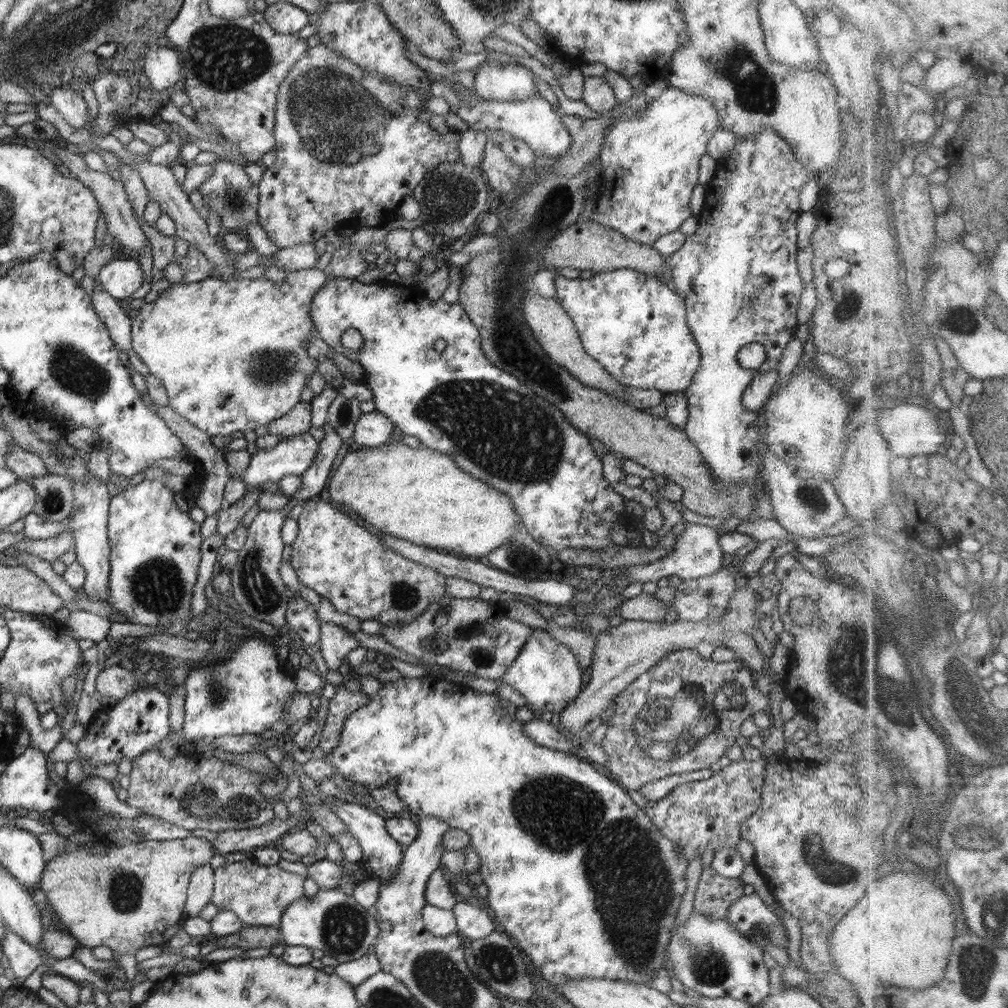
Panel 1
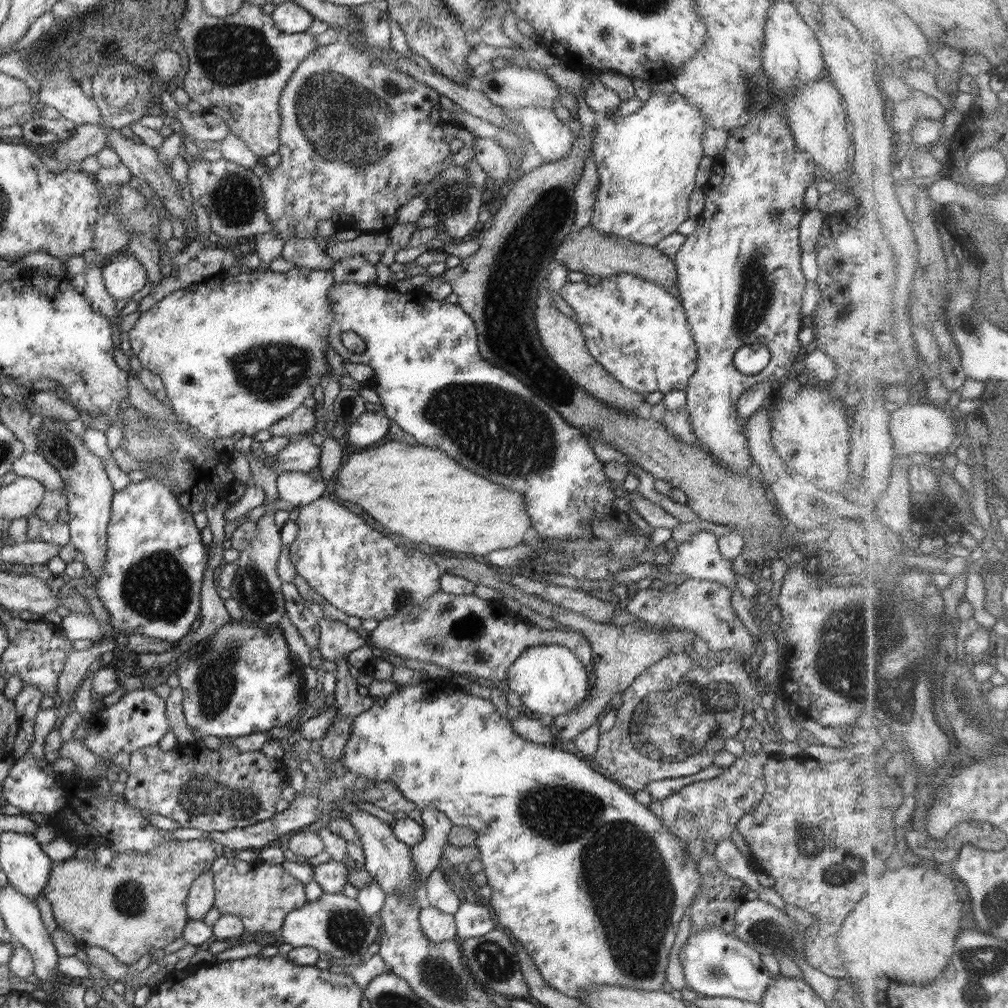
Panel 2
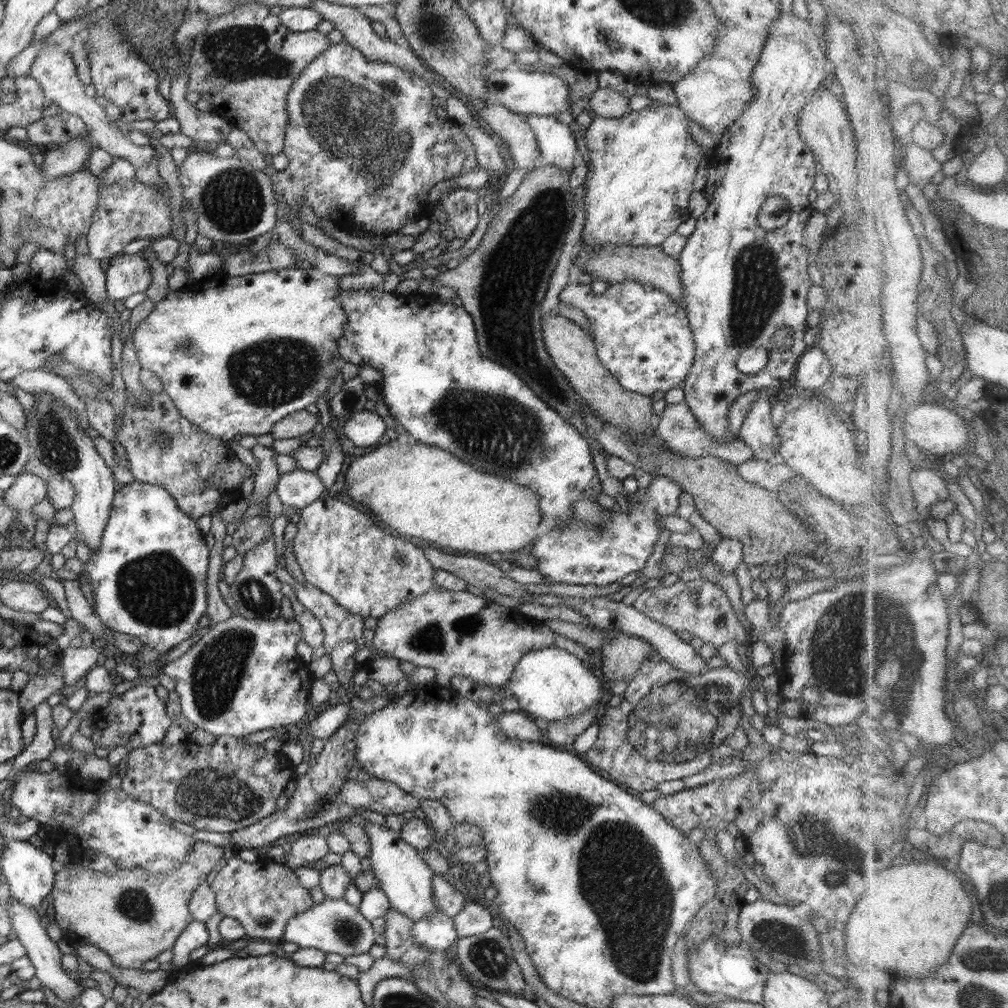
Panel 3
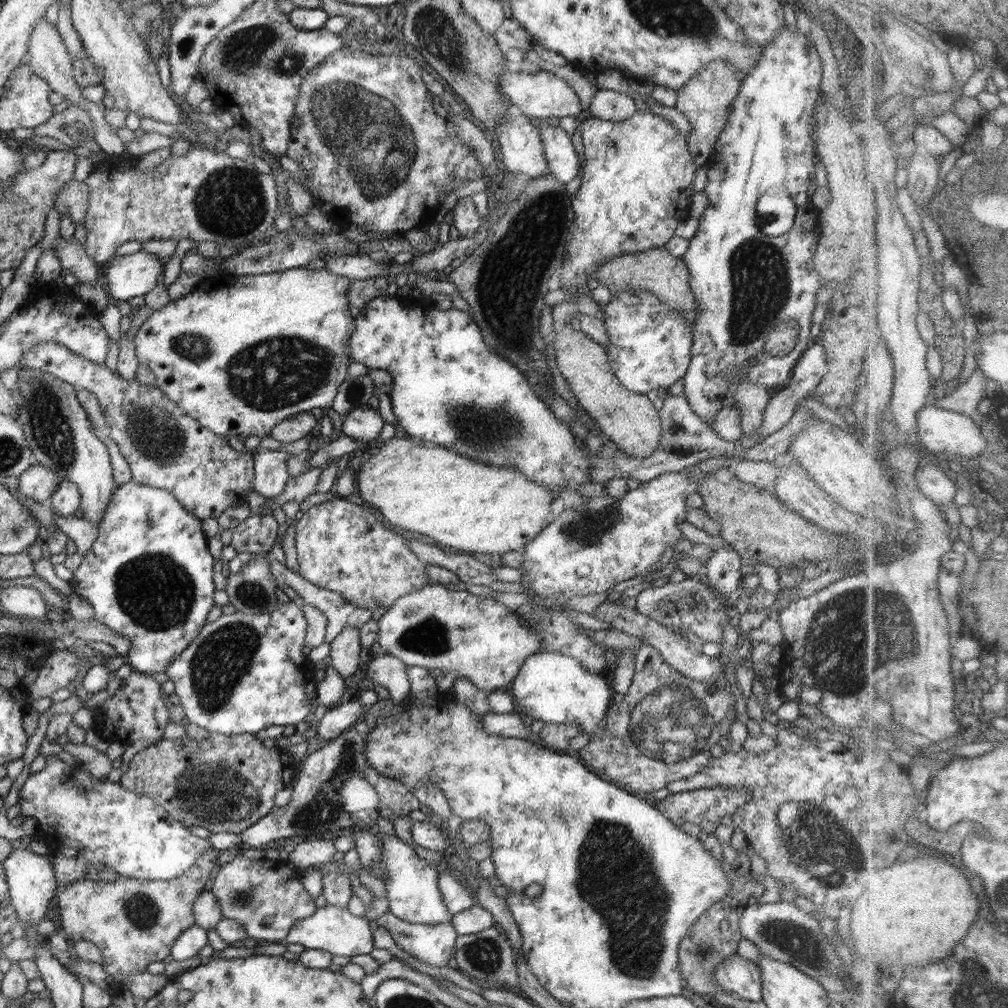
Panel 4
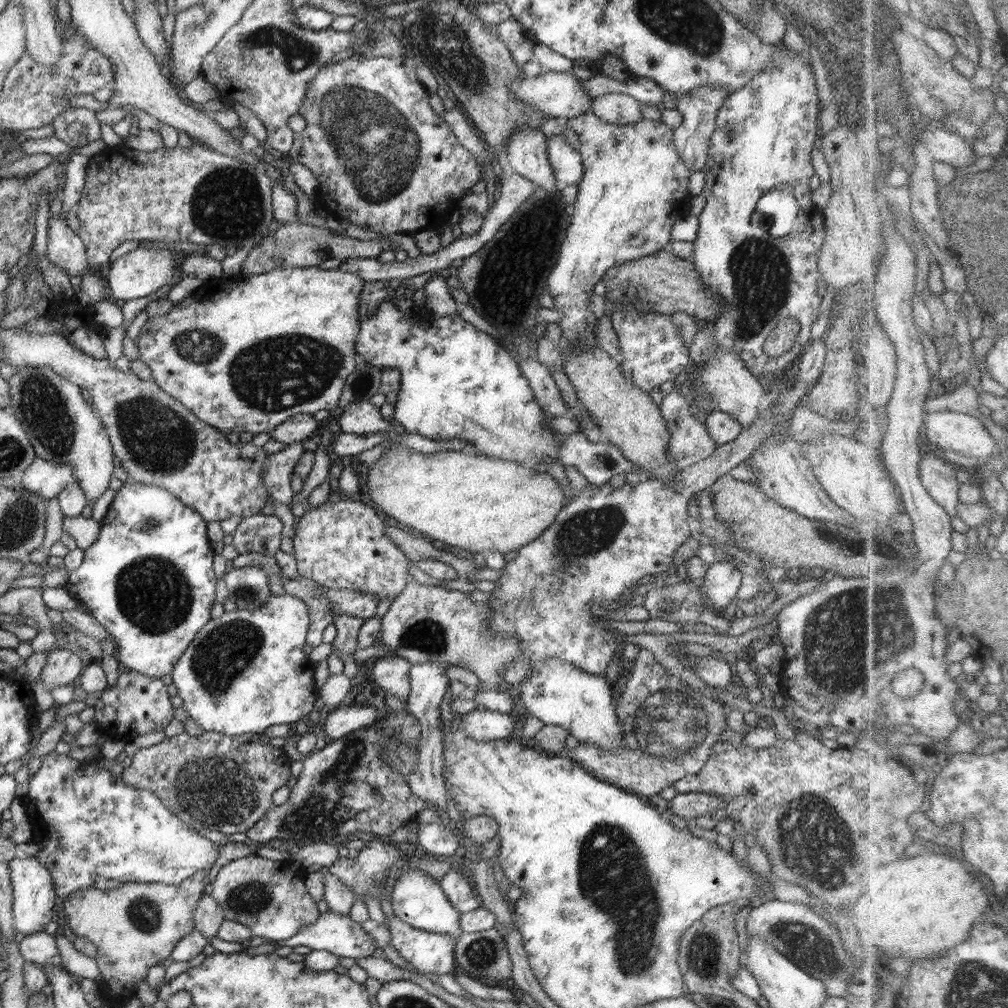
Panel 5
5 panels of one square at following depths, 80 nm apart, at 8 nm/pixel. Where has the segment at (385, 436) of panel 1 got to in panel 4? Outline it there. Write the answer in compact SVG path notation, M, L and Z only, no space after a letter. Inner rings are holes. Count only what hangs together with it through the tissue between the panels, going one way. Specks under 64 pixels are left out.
M364 404L343 416L341 433L358 442L370 442L380 436L384 423L378 410Z

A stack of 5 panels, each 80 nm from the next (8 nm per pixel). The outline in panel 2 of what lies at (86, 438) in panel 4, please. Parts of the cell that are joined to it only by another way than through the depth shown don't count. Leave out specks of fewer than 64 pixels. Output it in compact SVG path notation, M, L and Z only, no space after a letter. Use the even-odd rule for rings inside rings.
M48 418L37 419L37 421L42 423L36 425L41 442L39 452L60 473L65 482L71 535L69 544L82 553L84 565L92 571L95 584L102 575L102 565L106 561L106 532L115 493L112 482L108 480L100 458L82 443L81 436L67 429L68 422Z

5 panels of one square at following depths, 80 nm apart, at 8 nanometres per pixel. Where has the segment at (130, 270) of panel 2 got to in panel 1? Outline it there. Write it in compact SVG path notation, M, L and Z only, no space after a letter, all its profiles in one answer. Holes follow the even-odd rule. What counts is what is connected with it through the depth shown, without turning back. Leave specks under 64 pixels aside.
M137 258L116 259L100 269L97 282L103 285L108 294L120 300L132 296L145 282L145 276Z

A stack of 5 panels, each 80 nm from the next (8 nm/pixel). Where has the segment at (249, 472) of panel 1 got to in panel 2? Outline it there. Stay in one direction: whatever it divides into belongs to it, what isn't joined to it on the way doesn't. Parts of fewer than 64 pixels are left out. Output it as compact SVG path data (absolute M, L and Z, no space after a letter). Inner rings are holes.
M312 432L294 438L274 456L273 463L267 463L274 472L308 473L319 466L321 448L312 442Z

